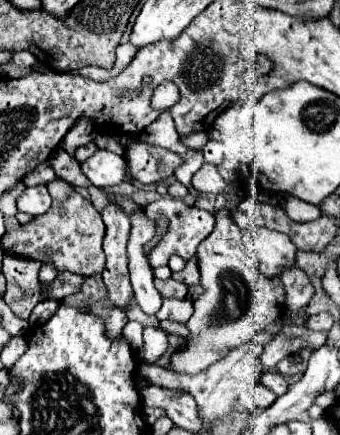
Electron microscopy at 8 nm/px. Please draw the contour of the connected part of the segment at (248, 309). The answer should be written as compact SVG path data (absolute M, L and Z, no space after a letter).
M224 208L216 214L216 226L212 234L200 242L196 262L200 284L206 292L194 302L194 314L186 324L192 334L188 346L172 356L172 370L182 374L198 374L200 370L206 370L232 348L250 342L252 334L266 330L270 322L276 322L284 314L286 296L282 280L264 278L264 274L260 274L258 260L244 254L242 234L230 216L230 210Z

